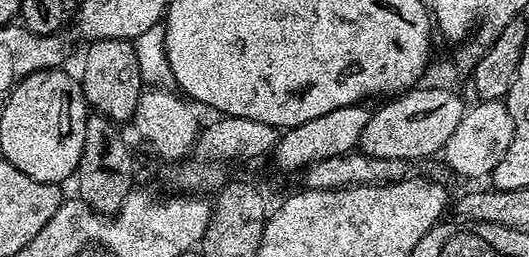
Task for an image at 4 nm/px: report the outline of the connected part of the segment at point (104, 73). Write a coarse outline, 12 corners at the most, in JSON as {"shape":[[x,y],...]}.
{"shape":[[89,42],[86,103],[128,123],[143,93],[136,45]]}

